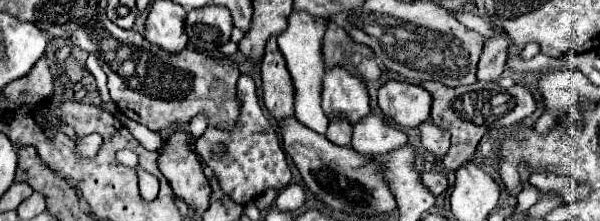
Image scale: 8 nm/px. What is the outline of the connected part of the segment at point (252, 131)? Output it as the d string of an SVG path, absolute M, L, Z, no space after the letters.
M251 76L239 78L237 100L241 104L237 124L227 130L209 126L203 132L203 136L197 138L195 152L215 172L223 192L229 194L235 202L247 204L249 200L255 200L257 196L261 196L263 190L267 190L269 186L283 190L291 180L291 170L289 170L289 164L287 164L287 158L285 158L285 152L281 148L275 128L271 126L271 122L265 118L263 110L259 108L255 82Z

